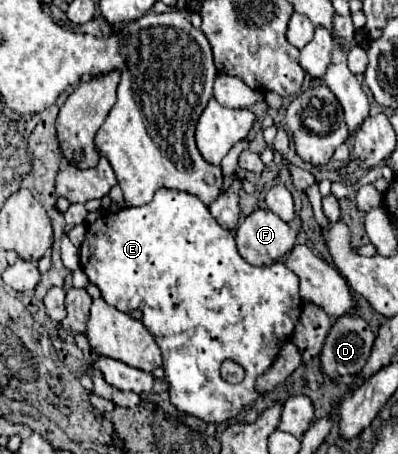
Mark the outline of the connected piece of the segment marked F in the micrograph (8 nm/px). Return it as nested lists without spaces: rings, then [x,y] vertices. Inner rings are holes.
[[[257,208],[235,234],[239,254],[253,266],[273,264],[291,252],[295,246],[293,228],[271,210]]]

